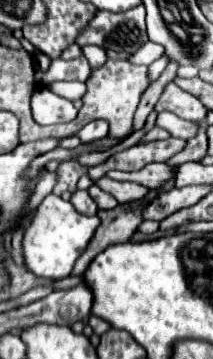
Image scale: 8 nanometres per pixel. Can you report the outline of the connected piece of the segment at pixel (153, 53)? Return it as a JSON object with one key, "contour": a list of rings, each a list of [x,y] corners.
{"contour":[[[148,41],[148,43],[146,43],[144,47],[140,47],[128,61],[134,63],[134,65],[150,65],[150,63],[156,61],[158,57],[162,57],[162,49],[160,49],[156,43]]]}

